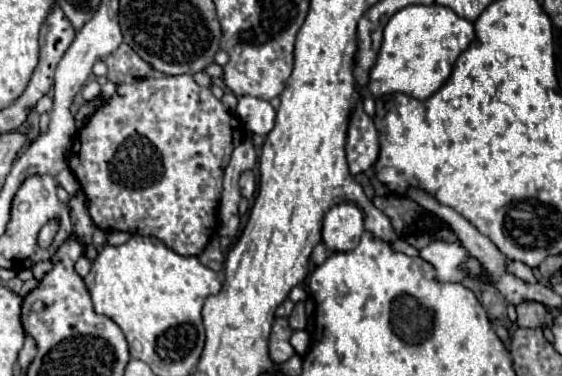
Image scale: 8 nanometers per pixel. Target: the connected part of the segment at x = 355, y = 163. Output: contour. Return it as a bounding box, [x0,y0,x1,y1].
[346,101,380,175]

